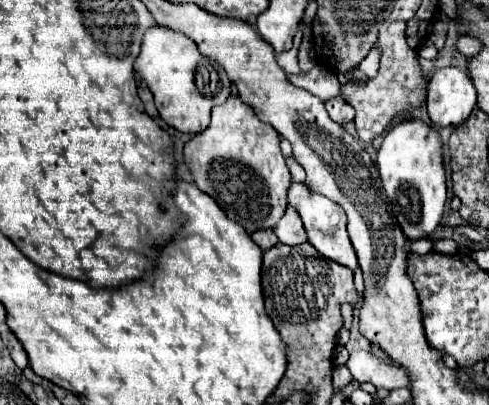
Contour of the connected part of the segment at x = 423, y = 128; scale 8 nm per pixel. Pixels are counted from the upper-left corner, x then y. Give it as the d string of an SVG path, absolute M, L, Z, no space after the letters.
M403 121L395 125L383 139L377 151L377 171L381 177L383 191L387 193L393 215L407 239L429 237L441 223L445 209L445 169L441 139L435 127L421 121Z

